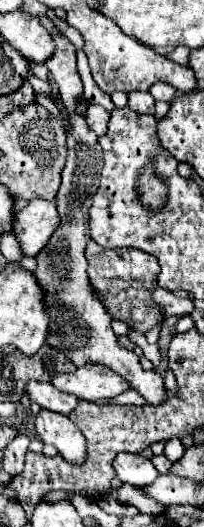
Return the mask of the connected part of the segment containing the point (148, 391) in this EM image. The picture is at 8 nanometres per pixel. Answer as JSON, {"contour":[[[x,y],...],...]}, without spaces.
{"contour":[[[40,16],[40,22],[46,30],[50,30],[56,52],[46,62],[52,80],[58,84],[60,102],[64,106],[64,112],[68,114],[68,158],[66,166],[62,170],[62,184],[58,190],[58,212],[60,212],[60,226],[52,234],[48,246],[36,256],[38,270],[34,272],[42,288],[46,290],[46,302],[48,302],[48,314],[50,314],[50,336],[48,344],[64,352],[76,366],[82,364],[102,364],[120,374],[130,382],[130,388],[140,392],[148,404],[162,404],[166,398],[162,376],[156,370],[144,370],[138,362],[138,356],[132,350],[120,348],[116,342],[116,334],[112,332],[112,318],[106,312],[104,304],[98,302],[90,292],[88,282],[88,264],[84,258],[88,236],[88,210],[92,206],[92,196],[98,190],[98,176],[104,166],[102,148],[98,146],[98,136],[86,126],[86,120],[82,114],[78,114],[78,106],[82,104],[82,80],[76,70],[76,48],[56,32],[48,16]]]}

